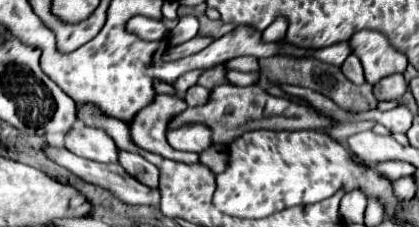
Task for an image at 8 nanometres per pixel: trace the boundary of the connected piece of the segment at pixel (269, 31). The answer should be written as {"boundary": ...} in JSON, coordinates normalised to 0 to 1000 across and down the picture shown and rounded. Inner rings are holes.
{"boundary":[[[671,70],[671,79],[656,79],[647,97],[647,115],[632,123],[632,141],[625,141],[625,176],[632,185],[666,185],[680,167],[680,141],[685,141],[685,88]]]}

